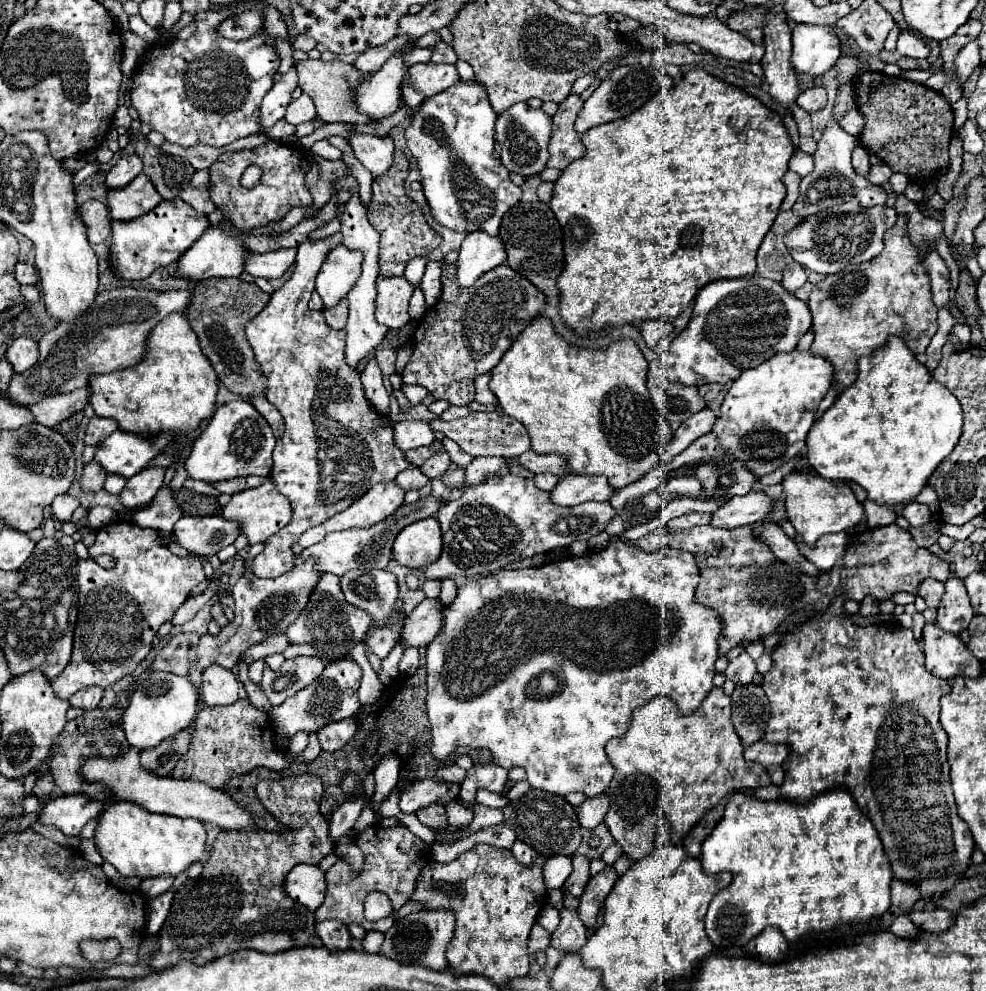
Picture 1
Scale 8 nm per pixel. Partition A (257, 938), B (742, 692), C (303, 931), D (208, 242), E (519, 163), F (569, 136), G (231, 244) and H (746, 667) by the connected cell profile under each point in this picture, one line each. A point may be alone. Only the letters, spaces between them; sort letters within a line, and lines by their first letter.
A C
B
D G
E
F
H

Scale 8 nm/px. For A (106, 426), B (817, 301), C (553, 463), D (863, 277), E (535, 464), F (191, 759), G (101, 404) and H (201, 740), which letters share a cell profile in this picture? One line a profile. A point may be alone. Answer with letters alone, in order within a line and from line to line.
A
B D
C E
F H
G

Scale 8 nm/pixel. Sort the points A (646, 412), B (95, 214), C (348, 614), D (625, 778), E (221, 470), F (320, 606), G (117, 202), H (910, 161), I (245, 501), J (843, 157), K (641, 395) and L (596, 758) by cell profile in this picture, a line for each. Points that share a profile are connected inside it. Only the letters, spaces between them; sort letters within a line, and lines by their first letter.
A K
B
C F
D
E
G
H
I
J
L

